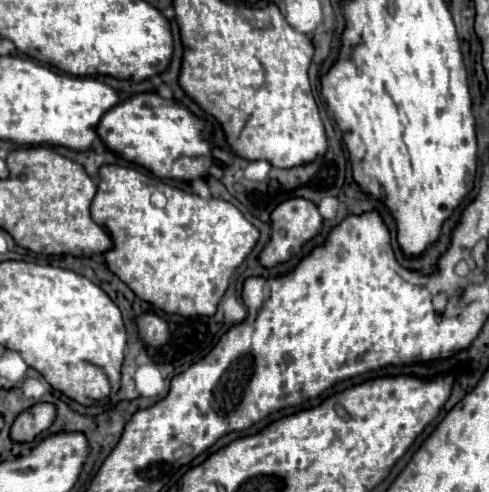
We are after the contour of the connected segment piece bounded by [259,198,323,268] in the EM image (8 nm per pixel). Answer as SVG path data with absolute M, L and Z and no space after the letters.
M289 198L283 200L283 204L277 204L275 210L271 212L271 240L265 244L259 262L267 268L279 264L279 262L287 262L293 254L297 254L301 250L301 246L319 234L323 224L323 218L317 210L315 204L311 204L311 200L299 200L299 198Z

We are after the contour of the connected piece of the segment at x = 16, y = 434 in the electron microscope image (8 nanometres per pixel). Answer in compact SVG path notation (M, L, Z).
M47 402L33 404L25 412L21 412L13 422L11 438L15 442L31 442L37 434L41 434L53 424L55 414L57 414L55 404L47 404Z

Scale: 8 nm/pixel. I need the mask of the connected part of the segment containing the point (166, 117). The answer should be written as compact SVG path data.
M153 92L125 98L123 104L105 112L103 120L99 120L97 132L101 142L111 148L111 152L147 168L159 178L189 182L207 176L211 166L211 142L207 138L211 132L209 124L173 100L165 100Z

